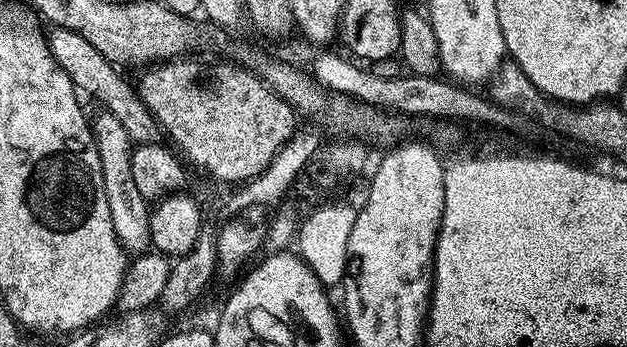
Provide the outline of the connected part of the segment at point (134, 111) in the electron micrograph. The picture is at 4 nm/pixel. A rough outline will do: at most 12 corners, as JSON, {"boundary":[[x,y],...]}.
{"boundary":[[52,27],[54,61],[81,92],[122,121],[133,144],[159,123],[140,92],[86,37]]}

